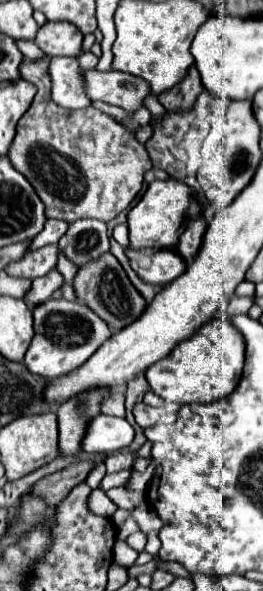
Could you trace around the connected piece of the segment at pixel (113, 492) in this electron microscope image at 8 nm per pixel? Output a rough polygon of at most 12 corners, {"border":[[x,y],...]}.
{"border":[[123,486],[105,492],[117,508],[133,510],[137,492]]}

